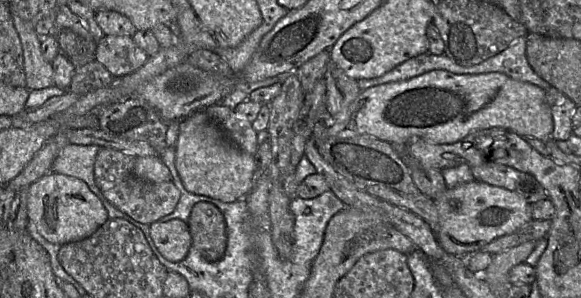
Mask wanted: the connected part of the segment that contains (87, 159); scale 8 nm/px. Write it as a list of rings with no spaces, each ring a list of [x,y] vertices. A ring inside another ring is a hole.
[[[68,143],[59,152],[50,171],[73,176],[83,180],[88,185],[90,190],[101,200],[108,212],[109,219],[124,219],[139,228],[144,233],[154,255],[161,263],[160,260],[166,259],[159,253],[150,235],[150,225],[139,223],[118,210],[109,201],[107,201],[98,188],[95,181],[94,165],[96,156],[101,148],[101,146],[95,144],[80,145]]]

